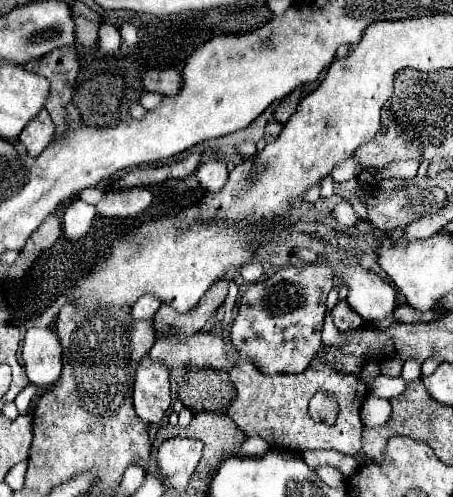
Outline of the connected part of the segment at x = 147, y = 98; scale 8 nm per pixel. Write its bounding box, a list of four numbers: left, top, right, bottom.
[140,92,164,110]

